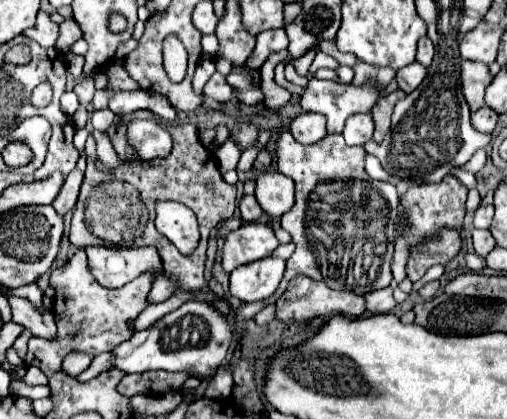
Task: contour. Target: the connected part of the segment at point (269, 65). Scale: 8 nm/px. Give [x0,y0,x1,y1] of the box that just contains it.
[260,52,292,108]

